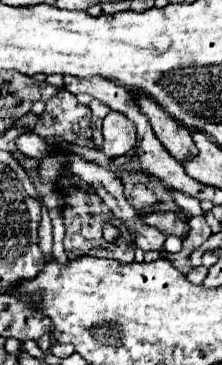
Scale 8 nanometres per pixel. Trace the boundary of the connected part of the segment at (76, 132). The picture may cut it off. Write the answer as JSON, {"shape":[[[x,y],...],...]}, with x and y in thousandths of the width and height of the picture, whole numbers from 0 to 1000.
{"shape":[[[270,247],[243,268],[207,282],[203,301],[171,315],[171,332],[149,356],[185,375],[279,378],[297,395],[387,395],[414,400],[414,356],[405,356],[405,301],[360,285],[338,260],[297,247]]]}

